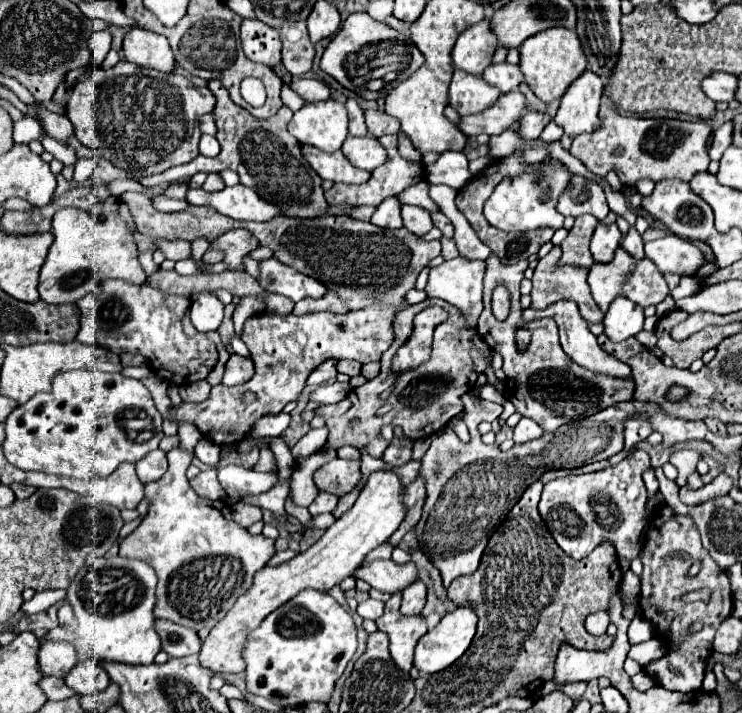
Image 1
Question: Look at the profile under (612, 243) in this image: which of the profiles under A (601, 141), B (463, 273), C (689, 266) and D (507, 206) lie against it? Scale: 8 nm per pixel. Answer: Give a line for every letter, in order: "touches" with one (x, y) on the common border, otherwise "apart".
A: apart
B: apart
C: apart
D: apart

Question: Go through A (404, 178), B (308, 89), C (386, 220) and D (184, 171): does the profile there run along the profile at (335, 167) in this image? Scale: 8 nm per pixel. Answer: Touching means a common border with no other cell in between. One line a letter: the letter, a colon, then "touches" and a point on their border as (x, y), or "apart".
A: touches (354, 183)
B: apart
C: apart
D: touches (309, 164)

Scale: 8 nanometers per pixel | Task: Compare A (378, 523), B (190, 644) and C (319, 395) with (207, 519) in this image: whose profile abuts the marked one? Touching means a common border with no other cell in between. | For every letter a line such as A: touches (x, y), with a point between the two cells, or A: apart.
A: touches (237, 598)
B: touches (177, 623)
C: apart

